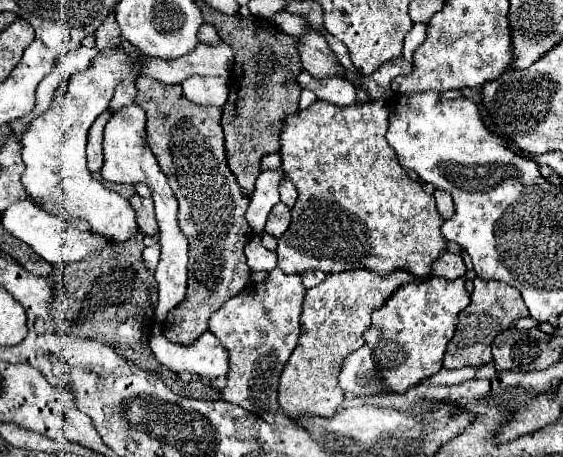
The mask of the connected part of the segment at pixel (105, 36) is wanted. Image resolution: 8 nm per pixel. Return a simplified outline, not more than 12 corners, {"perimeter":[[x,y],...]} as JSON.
{"perimeter":[[109,14],[95,32],[95,48],[119,44],[121,30],[115,14]]}

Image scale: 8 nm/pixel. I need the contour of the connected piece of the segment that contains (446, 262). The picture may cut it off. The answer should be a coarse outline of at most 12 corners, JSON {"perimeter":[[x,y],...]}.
{"perimeter":[[445,252],[431,276],[455,280],[467,272],[459,254]]}

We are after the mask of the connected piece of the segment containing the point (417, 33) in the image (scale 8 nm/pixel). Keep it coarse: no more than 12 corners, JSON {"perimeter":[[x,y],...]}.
{"perimeter":[[415,24],[405,38],[405,60],[411,62],[415,50],[427,36],[425,24]]}

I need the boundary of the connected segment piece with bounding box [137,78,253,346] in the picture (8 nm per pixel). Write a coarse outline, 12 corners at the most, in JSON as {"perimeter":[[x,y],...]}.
{"perimeter":[[139,78],[147,144],[189,240],[163,334],[189,346],[251,282],[249,200],[221,108]]}

